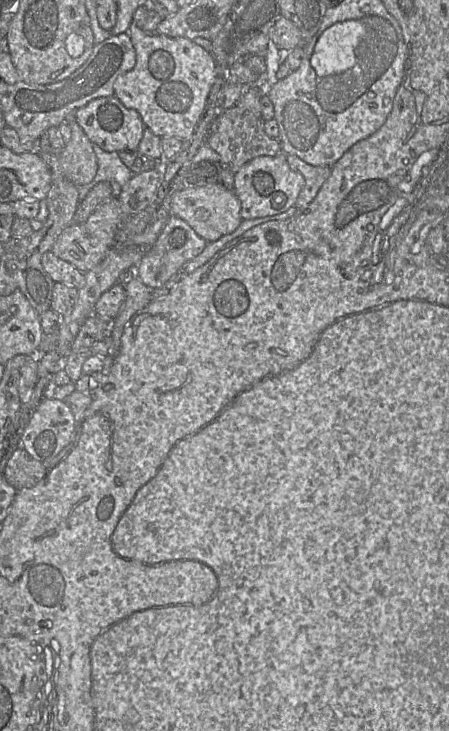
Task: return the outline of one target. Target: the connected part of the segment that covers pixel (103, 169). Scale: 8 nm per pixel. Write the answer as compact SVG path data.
M93 143L93 150L97 157L98 170L94 179L79 187L80 202L87 193L101 182L110 182L115 195L134 176L134 173L121 161L118 152L106 152Z

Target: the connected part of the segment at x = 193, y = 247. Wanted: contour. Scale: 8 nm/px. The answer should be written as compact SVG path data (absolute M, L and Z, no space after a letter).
M170 215L156 242L136 266L135 275L147 286L167 287L183 271L185 264L204 250L206 244L207 241L201 238L187 222Z

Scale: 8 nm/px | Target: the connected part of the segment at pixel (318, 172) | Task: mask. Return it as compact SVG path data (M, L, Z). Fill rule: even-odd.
M296 155L286 156L290 168L300 172L305 179L305 184L294 206L304 208L313 201L323 183L329 178L332 169L329 166L312 166Z

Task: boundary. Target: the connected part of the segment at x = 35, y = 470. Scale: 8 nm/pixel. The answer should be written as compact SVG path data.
M17 447L4 469L5 480L15 489L31 488L47 474L47 464L33 458L23 447Z

